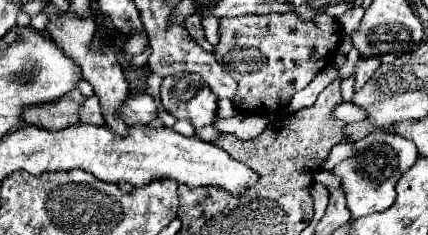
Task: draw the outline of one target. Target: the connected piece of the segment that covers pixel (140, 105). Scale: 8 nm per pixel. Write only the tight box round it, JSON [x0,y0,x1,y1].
[118,94,156,124]

